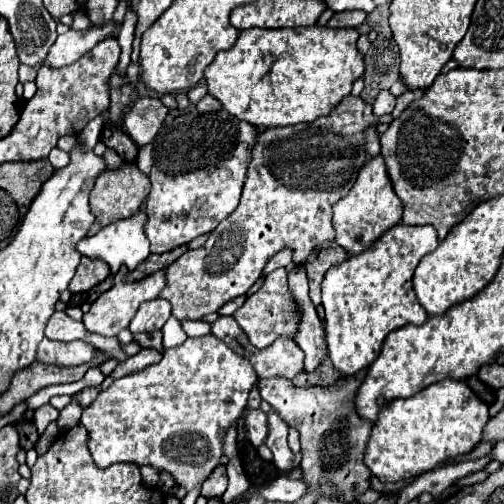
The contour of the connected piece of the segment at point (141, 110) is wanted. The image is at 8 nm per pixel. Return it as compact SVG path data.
M145 96L133 104L131 112L123 120L123 126L137 146L145 146L157 136L167 112L169 110L159 102L159 98Z

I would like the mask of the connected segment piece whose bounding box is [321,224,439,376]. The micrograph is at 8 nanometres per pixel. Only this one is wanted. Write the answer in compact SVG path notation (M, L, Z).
M395 224L367 250L327 270L321 282L325 334L329 358L337 372L351 376L367 368L379 356L389 332L405 324L423 324L427 320L427 312L417 302L415 292L411 292L411 276L419 260L433 252L437 244L439 238L433 226Z

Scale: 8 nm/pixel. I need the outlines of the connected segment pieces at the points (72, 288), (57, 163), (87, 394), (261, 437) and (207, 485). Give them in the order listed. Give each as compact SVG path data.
M81 258L81 264L77 266L77 272L69 284L69 292L87 292L93 286L97 286L99 282L103 282L109 276L109 266L99 260L99 258Z
M55 147L53 150L51 150L48 160L54 169L58 170L59 168L63 168L69 164L70 156L69 153L59 149L58 147Z
M87 388L85 392L77 392L77 394L73 396L73 402L77 400L77 402L81 404L81 408L87 408L87 406L97 398L99 390L101 390L101 388Z
M245 408L243 414L245 414L245 418L241 416L241 420L245 424L247 438L255 448L259 448L265 442L265 436L267 436L267 414L261 408L257 408L257 410Z
M217 466L209 478L203 482L203 488L201 488L201 494L211 498L211 496L221 496L227 488L227 480L225 480L225 466Z

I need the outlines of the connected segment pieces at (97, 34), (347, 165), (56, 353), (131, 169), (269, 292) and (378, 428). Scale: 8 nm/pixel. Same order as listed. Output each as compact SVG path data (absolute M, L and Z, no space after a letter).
M115 20L107 22L105 26L91 26L87 30L69 30L55 40L45 62L53 68L73 64L83 54L87 54L93 46L97 46L101 40L105 40L105 36L113 36L115 30L117 30Z
M349 94L341 100L341 104L333 108L329 116L317 118L315 122L283 128L261 128L239 208L211 232L205 246L187 250L167 268L167 286L161 292L161 298L167 298L171 302L171 314L179 322L203 320L207 314L219 312L225 302L247 294L247 290L263 274L269 258L275 256L281 248L293 248L293 260L303 264L309 252L313 252L319 244L333 240L335 230L331 224L331 208L349 192L349 188L355 184L359 168L369 160L369 154L363 146L363 130L369 124L379 122L391 122L391 118L375 118L371 104L367 104L361 96Z
M43 338L37 348L37 362L43 364L57 364L57 366L81 366L97 358L99 350L83 340L73 342L59 342Z
M123 164L115 172L107 170L105 174L101 174L95 180L95 188L91 192L91 212L95 214L95 222L89 228L89 234L97 234L105 224L111 224L113 220L121 220L125 216L131 216L133 212L139 212L149 190L151 190L149 178L135 164Z
M277 268L271 274L267 274L263 286L245 300L245 304L233 314L233 318L245 330L251 344L257 348L267 348L277 336L293 338L299 318L297 318L297 306L293 304L293 298L289 296L289 290L287 290L287 270Z
M451 378L435 382L411 398L391 400L381 406L379 418L367 440L365 464L371 470L371 474L375 474L381 482L399 482L401 478L423 474L449 458L471 452L481 442L481 432L487 420L489 420L489 406L465 382Z

